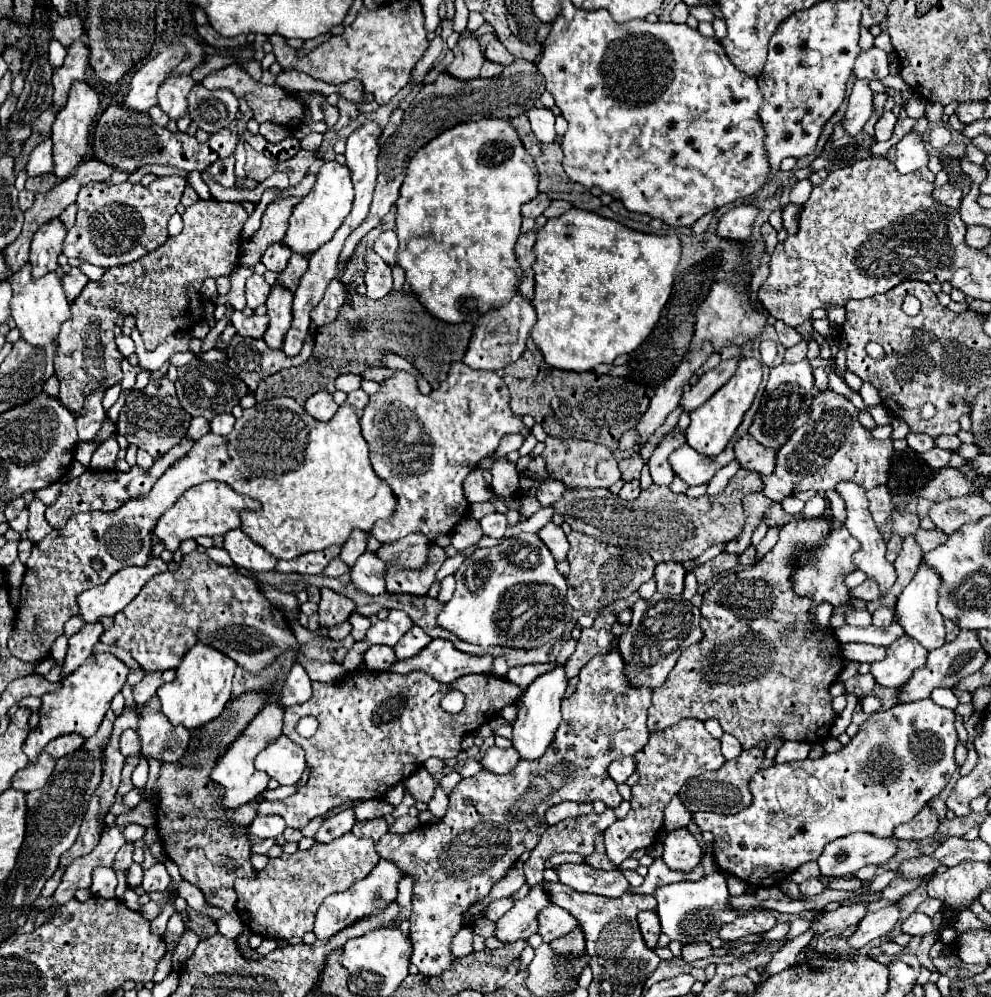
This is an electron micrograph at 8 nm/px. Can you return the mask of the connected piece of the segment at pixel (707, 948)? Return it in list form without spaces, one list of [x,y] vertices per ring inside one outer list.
[[[707,942],[687,944],[687,948],[683,948],[683,960],[685,960],[685,962],[709,958],[709,956],[713,956],[713,948],[711,948],[711,944],[707,944]]]

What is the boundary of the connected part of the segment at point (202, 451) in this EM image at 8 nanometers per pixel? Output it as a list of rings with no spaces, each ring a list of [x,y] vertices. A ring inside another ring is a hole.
[[[273,398],[267,402],[257,402],[253,408],[243,410],[243,416],[235,422],[233,432],[225,438],[217,434],[205,434],[201,440],[197,440],[183,458],[179,458],[175,464],[167,468],[167,472],[153,484],[149,494],[131,498],[113,512],[73,514],[63,528],[53,530],[49,536],[35,544],[25,564],[27,572],[21,584],[17,620],[9,636],[11,654],[27,662],[43,662],[49,656],[51,644],[63,634],[63,624],[79,612],[77,596],[93,586],[105,584],[117,570],[125,566],[147,564],[147,556],[151,554],[149,532],[155,528],[161,512],[171,508],[185,490],[205,480],[227,482],[239,494],[247,494],[259,500],[259,510],[241,512],[241,528],[269,554],[285,560],[311,550],[343,546],[353,528],[371,532],[377,520],[389,520],[397,508],[397,498],[393,490],[383,478],[375,474],[369,462],[369,446],[361,434],[359,418],[351,404],[339,406],[331,422],[319,422],[291,398]],[[95,558],[101,560],[101,570],[93,568]]]

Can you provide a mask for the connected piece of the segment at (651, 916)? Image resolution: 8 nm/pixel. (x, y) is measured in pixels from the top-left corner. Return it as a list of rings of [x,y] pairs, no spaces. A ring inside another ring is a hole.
[[[641,910],[639,916],[639,928],[643,932],[643,940],[647,940],[649,948],[655,948],[659,934],[661,934],[661,924],[659,924],[659,916],[655,910]]]

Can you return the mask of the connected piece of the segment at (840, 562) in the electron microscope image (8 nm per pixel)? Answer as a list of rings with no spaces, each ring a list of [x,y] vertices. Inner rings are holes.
[[[839,528],[839,530],[833,530],[827,544],[823,544],[821,548],[817,550],[811,550],[811,552],[805,552],[801,554],[799,558],[799,568],[793,576],[793,588],[797,594],[807,594],[813,598],[813,606],[811,606],[809,612],[811,618],[813,618],[813,624],[817,623],[815,619],[816,607],[822,602],[831,602],[835,606],[841,606],[845,610],[845,622],[851,624],[851,626],[869,626],[871,624],[871,614],[867,610],[855,610],[851,608],[851,602],[849,602],[849,588],[843,584],[843,578],[855,570],[853,566],[853,552],[859,550],[859,542],[847,532],[847,528]]]

